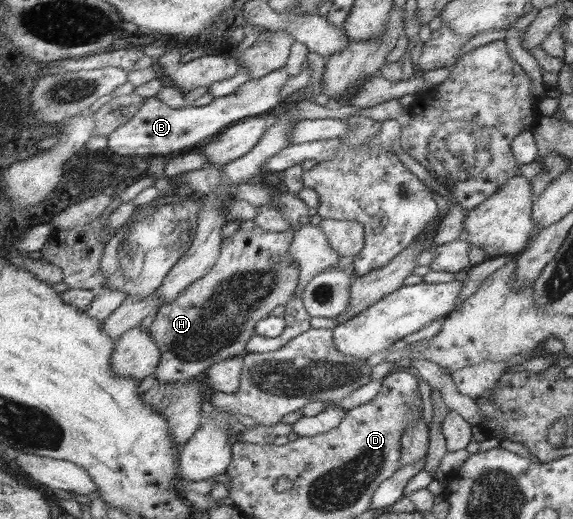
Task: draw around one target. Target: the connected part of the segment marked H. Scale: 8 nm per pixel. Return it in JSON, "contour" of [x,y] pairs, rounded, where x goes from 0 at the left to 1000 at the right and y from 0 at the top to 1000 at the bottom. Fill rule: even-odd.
{"contour":[[[497,366],[480,391],[480,401],[513,441],[478,449],[447,435],[436,447],[419,441],[396,453],[372,520],[326,553],[304,582],[284,586],[272,597],[272,611],[257,636],[281,671],[272,717],[277,740],[353,728],[372,699],[429,684],[429,661],[443,649],[450,622],[471,611],[478,592],[503,586],[524,559],[525,518],[506,493],[506,472],[517,439],[541,430],[545,405],[517,372]]]}

